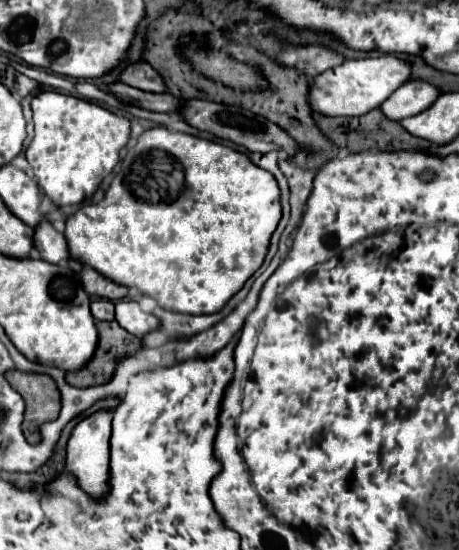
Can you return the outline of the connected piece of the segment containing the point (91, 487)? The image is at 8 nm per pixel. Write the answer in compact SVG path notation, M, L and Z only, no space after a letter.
M100 409L92 413L90 417L82 419L70 439L68 439L68 455L66 455L66 469L78 477L78 485L90 495L90 497L102 497L108 489L108 441L110 441L110 421L112 413L106 409Z

